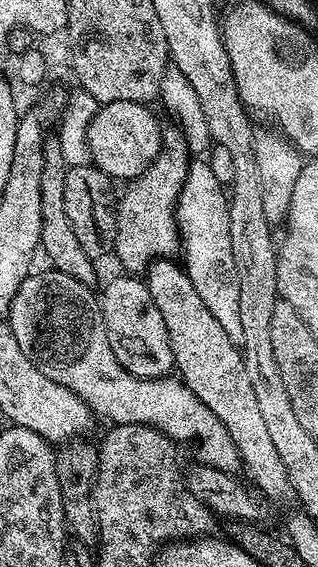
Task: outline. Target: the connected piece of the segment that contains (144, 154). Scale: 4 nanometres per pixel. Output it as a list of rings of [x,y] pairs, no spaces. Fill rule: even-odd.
[[[113,101],[101,106],[86,132],[86,151],[89,160],[111,179],[140,176],[162,150],[164,125],[154,118],[149,104],[140,101]]]

